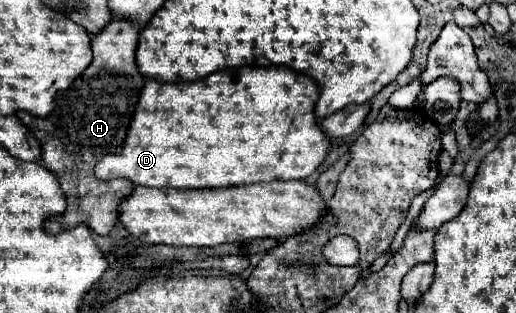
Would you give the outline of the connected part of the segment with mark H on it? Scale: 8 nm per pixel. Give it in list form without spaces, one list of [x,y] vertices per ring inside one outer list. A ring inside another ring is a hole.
[[[113,18],[109,26],[93,38],[93,62],[63,92],[55,112],[49,118],[35,118],[27,112],[17,116],[41,142],[41,160],[57,176],[65,198],[67,212],[45,222],[45,232],[59,234],[77,224],[87,224],[93,232],[105,236],[119,218],[119,204],[133,192],[131,182],[103,182],[95,178],[93,166],[105,154],[119,152],[125,144],[135,106],[139,102],[145,76],[135,64],[135,46],[141,26],[125,18]]]

